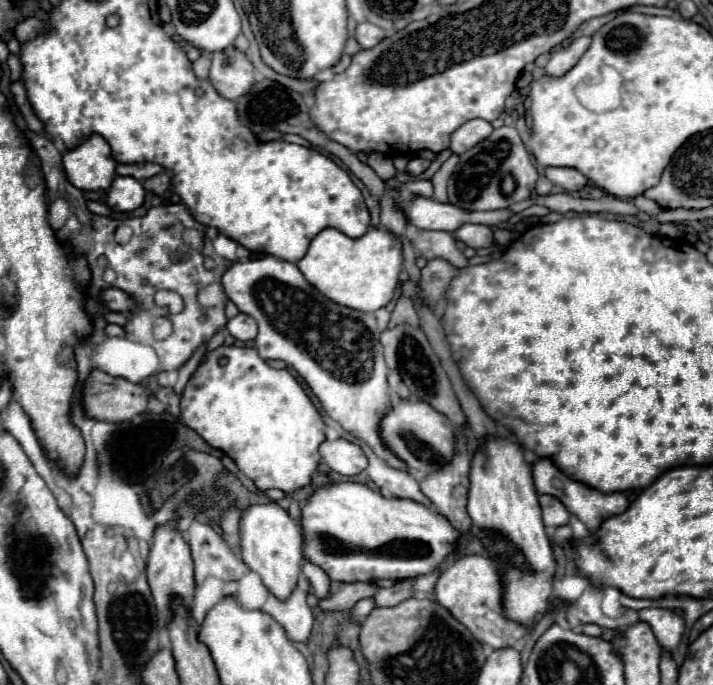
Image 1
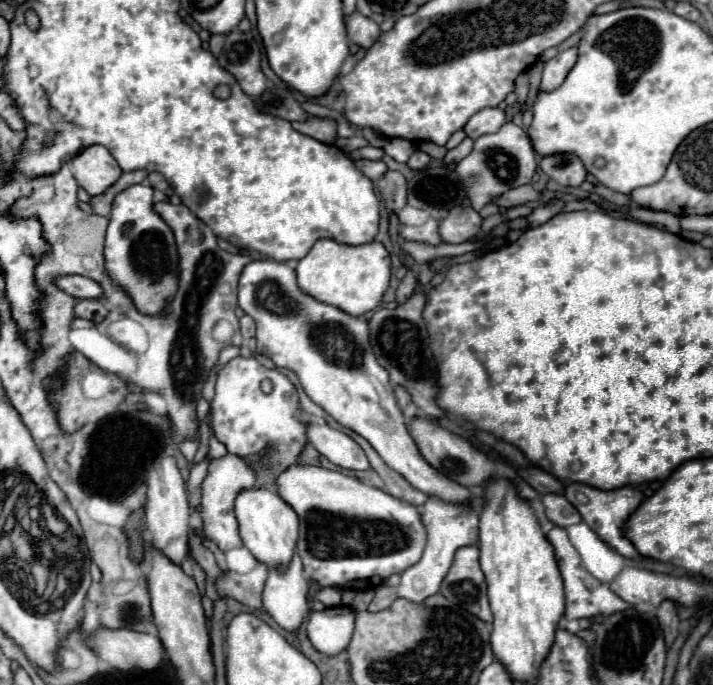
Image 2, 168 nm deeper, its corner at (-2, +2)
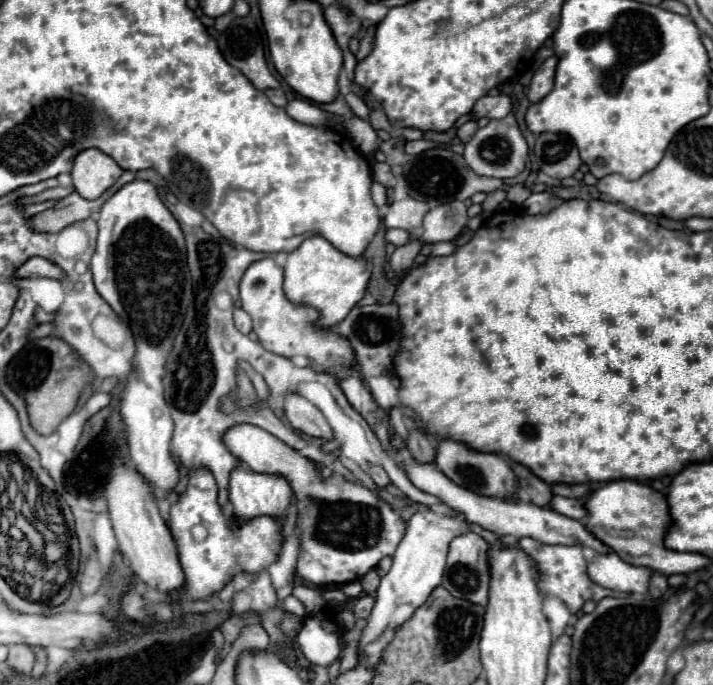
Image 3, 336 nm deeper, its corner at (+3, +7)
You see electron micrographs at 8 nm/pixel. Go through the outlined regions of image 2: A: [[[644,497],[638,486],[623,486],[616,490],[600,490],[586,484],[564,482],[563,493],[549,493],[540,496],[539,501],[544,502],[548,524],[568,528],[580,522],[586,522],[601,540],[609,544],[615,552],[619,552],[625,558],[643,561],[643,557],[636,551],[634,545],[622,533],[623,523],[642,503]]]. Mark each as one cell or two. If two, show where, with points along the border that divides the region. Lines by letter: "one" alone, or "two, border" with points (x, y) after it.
A: two, border (563, 493), (565, 499), (582, 520)

